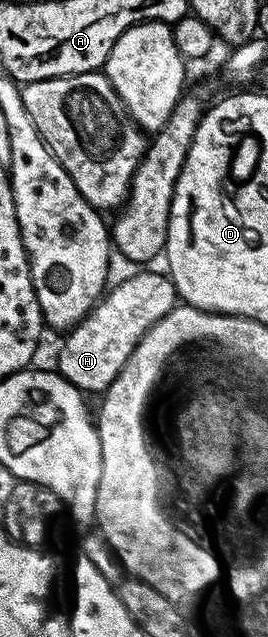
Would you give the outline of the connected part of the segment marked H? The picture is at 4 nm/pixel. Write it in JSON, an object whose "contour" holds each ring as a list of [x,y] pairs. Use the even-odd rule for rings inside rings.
{"contour":[[[152,268],[141,269],[144,270],[141,274],[132,274],[122,279],[116,287],[113,285],[80,325],[73,326],[63,335],[64,343],[54,363],[55,369],[85,395],[103,395],[121,368],[128,363],[145,332],[178,305],[176,285],[167,273],[155,274],[148,269]]]}

